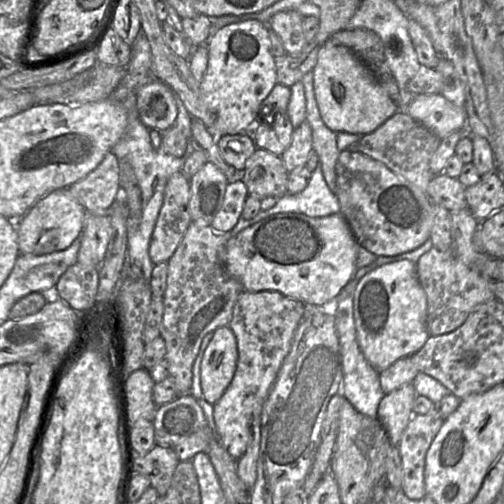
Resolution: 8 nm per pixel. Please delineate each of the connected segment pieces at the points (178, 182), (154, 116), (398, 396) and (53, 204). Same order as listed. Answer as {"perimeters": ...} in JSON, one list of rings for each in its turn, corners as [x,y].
{"perimeters":[[[[182,171],[174,173],[166,183],[163,204],[149,245],[149,256],[154,264],[167,262],[171,258],[192,222],[190,196],[190,179]]],[[[153,79],[136,91],[136,108],[141,122],[149,129],[164,131],[176,121],[178,108],[173,90]]],[[[408,383],[386,394],[380,401],[377,419],[385,429],[391,445],[398,445],[412,418],[416,396],[413,383]]],[[[68,188],[42,197],[20,219],[14,220],[20,254],[44,255],[67,249],[82,234],[87,211]]]]}

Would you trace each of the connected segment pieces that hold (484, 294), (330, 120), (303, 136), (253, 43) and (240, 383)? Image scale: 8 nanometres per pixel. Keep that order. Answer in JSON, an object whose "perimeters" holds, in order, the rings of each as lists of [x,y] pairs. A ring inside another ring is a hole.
{"perimeters":[[[[469,207],[450,211],[450,219],[450,247],[447,250],[440,250],[432,246],[416,263],[417,276],[427,297],[427,330],[430,336],[453,332],[466,321],[477,305],[496,298],[487,282],[471,268],[471,264],[477,259],[492,257],[474,246],[473,234],[480,222]]],[[[329,39],[318,53],[313,76],[321,117],[336,133],[368,134],[399,110],[368,66],[350,48],[333,45]]],[[[305,120],[294,129],[291,142],[281,155],[286,170],[291,172],[304,166],[312,151],[312,129],[308,121]]],[[[255,19],[228,24],[207,41],[209,51],[206,72],[199,82],[201,98],[216,114],[212,133],[244,134],[257,117],[261,102],[277,84],[275,58],[270,50],[268,23]]],[[[243,291],[236,301],[229,327],[232,329],[238,348],[238,361],[233,379],[221,398],[213,404],[214,422],[222,446],[235,459],[246,451],[255,417],[262,414],[263,405],[275,383],[282,363],[289,353],[294,333],[303,319],[303,302],[287,297],[278,291]]]]}

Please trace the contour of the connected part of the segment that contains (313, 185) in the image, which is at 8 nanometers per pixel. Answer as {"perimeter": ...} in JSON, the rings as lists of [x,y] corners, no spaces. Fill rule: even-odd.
{"perimeter":[[[320,162],[311,172],[306,188],[298,194],[286,193],[278,198],[276,204],[268,210],[261,210],[254,218],[239,218],[230,231],[236,235],[245,228],[278,213],[302,213],[310,217],[325,217],[340,213],[340,204],[335,193],[328,187],[322,173]]]}

